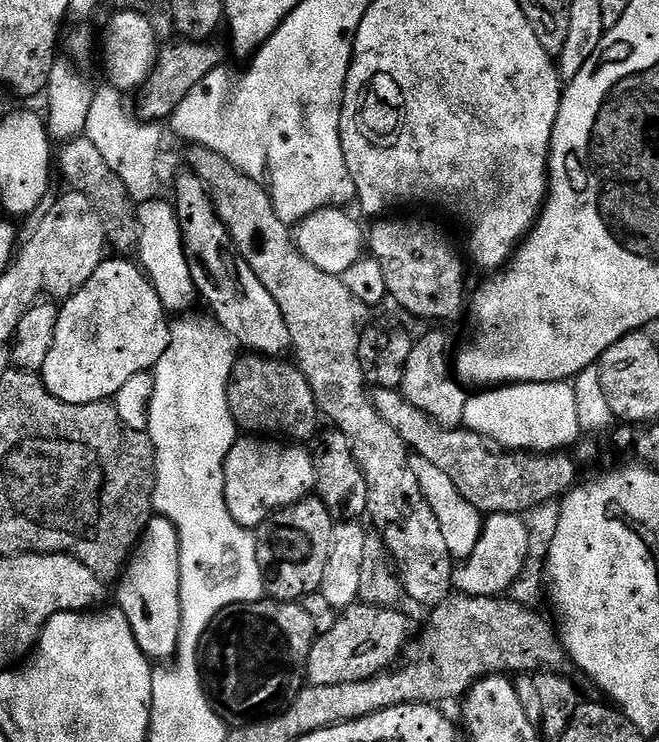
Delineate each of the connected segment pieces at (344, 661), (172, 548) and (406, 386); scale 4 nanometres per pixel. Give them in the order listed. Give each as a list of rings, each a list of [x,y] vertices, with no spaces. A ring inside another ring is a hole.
[[[357,602],[337,615],[333,628],[316,637],[308,659],[307,683],[311,686],[342,686],[346,682],[362,682],[379,672],[387,672],[397,663],[412,636],[412,624],[408,616],[396,606],[377,606],[371,602]]]
[[[153,515],[140,536],[139,544],[132,549],[132,555],[128,557],[118,587],[120,589],[116,592],[115,603],[126,614],[130,630],[134,630],[134,638],[140,649],[153,662],[171,661],[175,657],[176,648],[180,645],[180,543],[174,522],[170,522],[165,516]]]
[[[428,332],[421,340],[417,339],[410,350],[410,362],[406,362],[406,378],[402,378],[399,391],[414,406],[426,413],[431,420],[435,420],[443,428],[459,428],[464,423],[466,402],[470,395],[469,389],[454,375],[453,365],[450,363],[452,344],[444,332]]]

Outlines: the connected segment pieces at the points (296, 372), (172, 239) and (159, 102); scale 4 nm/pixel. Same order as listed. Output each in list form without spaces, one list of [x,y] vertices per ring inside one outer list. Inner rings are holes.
[[[259,354],[241,355],[230,374],[228,405],[232,411],[232,417],[236,419],[237,429],[255,434],[260,438],[279,438],[284,442],[308,442],[304,440],[310,439],[319,430],[320,420],[322,421],[320,405],[316,402],[310,382],[304,376],[303,370],[288,358]]]
[[[155,198],[141,203],[136,217],[140,223],[139,263],[148,279],[152,281],[154,290],[164,303],[165,309],[172,314],[187,313],[191,309],[188,307],[198,300],[198,287],[190,257],[184,251],[184,239],[180,233],[175,207],[171,203]]]
[[[185,38],[177,39],[177,44],[166,43],[159,49],[159,56],[153,66],[152,73],[139,89],[140,108],[138,115],[143,121],[164,122],[172,117],[174,110],[182,103],[182,98],[206,78],[215,68],[221,67],[225,63],[224,52],[216,45],[216,42],[202,42]]]

